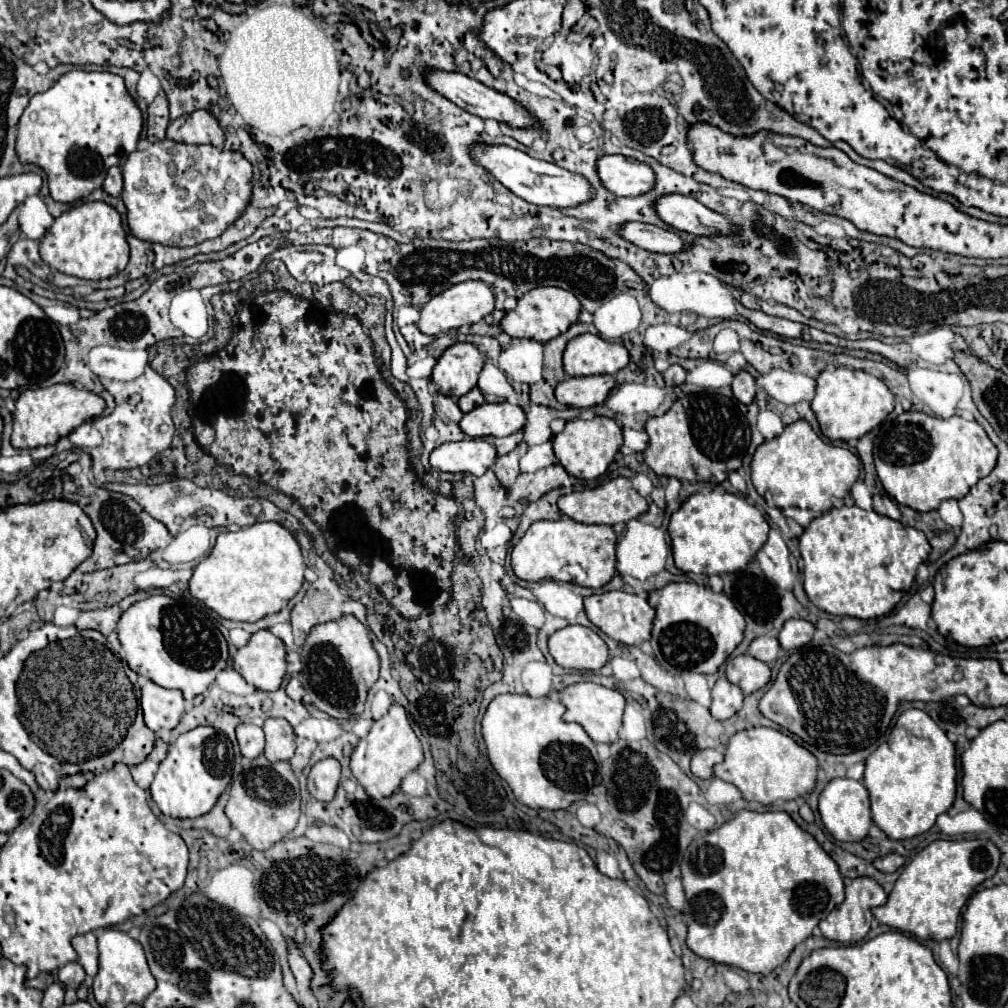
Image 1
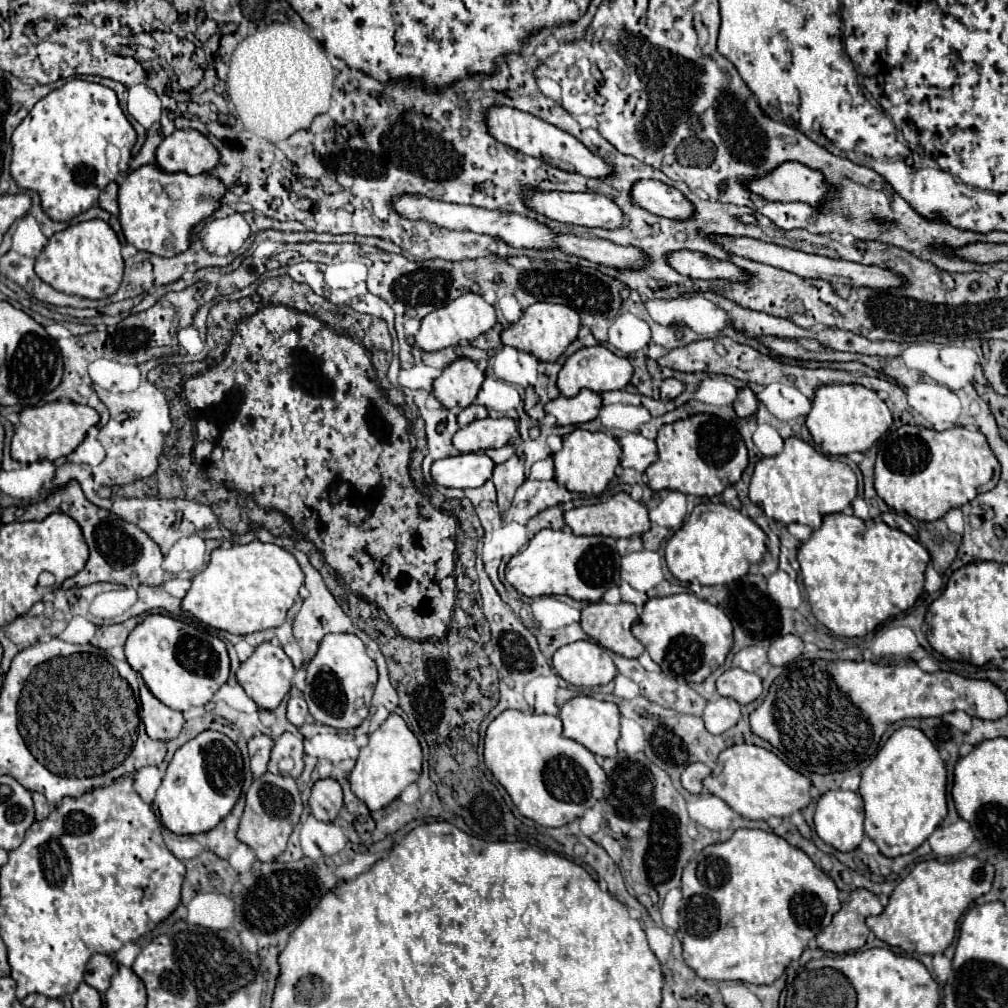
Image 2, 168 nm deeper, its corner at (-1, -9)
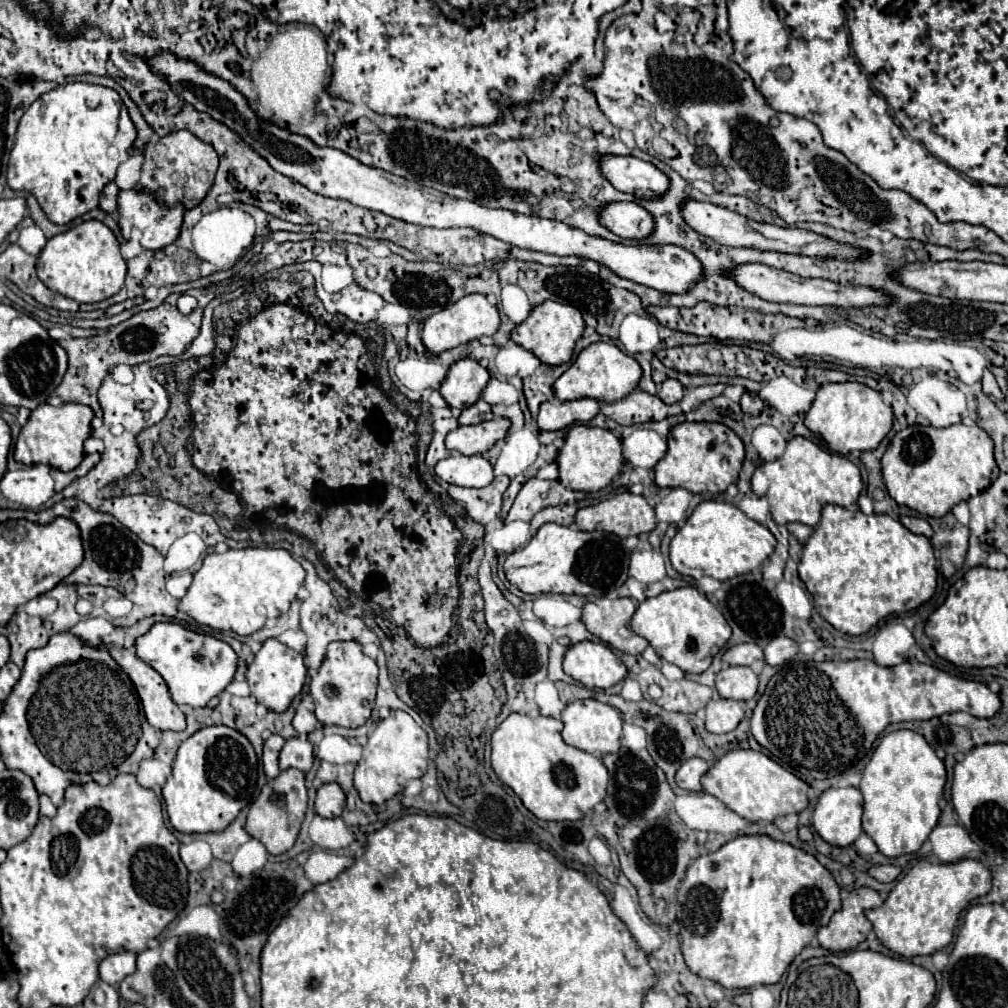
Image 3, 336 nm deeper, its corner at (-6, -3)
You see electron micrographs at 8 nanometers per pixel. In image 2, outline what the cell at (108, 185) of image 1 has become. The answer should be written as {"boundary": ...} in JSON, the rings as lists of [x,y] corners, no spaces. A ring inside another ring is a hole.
{"boundary":[[[111,181],[111,183],[101,191],[101,195],[99,195],[99,205],[101,205],[105,211],[113,213],[113,215],[117,215],[117,213],[119,213],[117,189],[119,189],[119,185],[117,185],[115,181]]]}

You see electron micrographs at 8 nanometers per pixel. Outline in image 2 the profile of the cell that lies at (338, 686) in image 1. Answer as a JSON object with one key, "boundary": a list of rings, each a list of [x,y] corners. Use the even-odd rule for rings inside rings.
{"boundary":[[[325,635],[319,651],[307,663],[307,687],[303,697],[309,705],[309,713],[317,723],[335,729],[355,729],[367,717],[369,701],[377,685],[377,665],[367,655],[363,641],[357,635]]]}

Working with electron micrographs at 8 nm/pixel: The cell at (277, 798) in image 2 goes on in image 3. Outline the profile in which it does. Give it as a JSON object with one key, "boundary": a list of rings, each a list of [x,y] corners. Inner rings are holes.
{"boundary":[[[286,769],[276,779],[270,779],[262,787],[258,799],[250,807],[246,831],[258,841],[262,841],[270,855],[282,855],[288,849],[292,849],[292,845],[298,839],[300,825],[306,813],[306,803],[308,803],[308,795],[304,785],[304,773],[298,769]]]}

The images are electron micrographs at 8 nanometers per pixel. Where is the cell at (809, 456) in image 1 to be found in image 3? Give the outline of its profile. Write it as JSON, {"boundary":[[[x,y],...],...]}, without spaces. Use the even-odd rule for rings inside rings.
{"boundary":[[[804,437],[790,439],[780,459],[762,463],[752,475],[752,491],[768,499],[772,519],[778,525],[798,521],[814,527],[820,521],[820,511],[824,505],[834,503],[840,507],[850,507],[856,503],[862,487],[860,471],[852,461],[844,455],[824,451]]]}

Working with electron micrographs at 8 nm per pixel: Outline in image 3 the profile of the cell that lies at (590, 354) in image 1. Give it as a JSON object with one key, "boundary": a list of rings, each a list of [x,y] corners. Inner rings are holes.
{"boundary":[[[596,341],[584,351],[580,351],[580,355],[570,365],[570,369],[556,379],[552,391],[560,401],[574,401],[574,399],[590,397],[600,403],[614,403],[630,395],[630,391],[638,387],[640,377],[642,377],[642,369],[634,357],[622,353],[614,343]]]}

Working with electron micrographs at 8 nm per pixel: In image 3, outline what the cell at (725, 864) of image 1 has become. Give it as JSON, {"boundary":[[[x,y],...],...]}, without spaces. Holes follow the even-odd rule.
{"boundary":[[[766,835],[736,837],[718,851],[698,857],[686,871],[676,903],[682,955],[692,973],[716,981],[726,989],[748,989],[762,983],[772,985],[780,981],[792,959],[810,945],[818,927],[824,927],[838,909],[840,889],[830,871],[814,855]]]}

